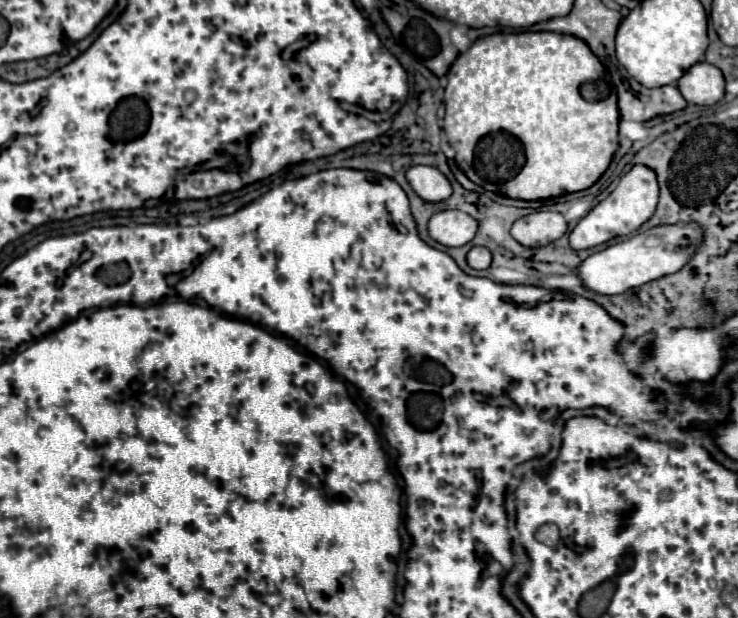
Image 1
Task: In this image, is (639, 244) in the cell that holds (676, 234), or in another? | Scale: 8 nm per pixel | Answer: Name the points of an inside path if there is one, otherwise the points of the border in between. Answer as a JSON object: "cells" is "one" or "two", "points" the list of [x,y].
{"cells":"one","points":[[656,232]]}

